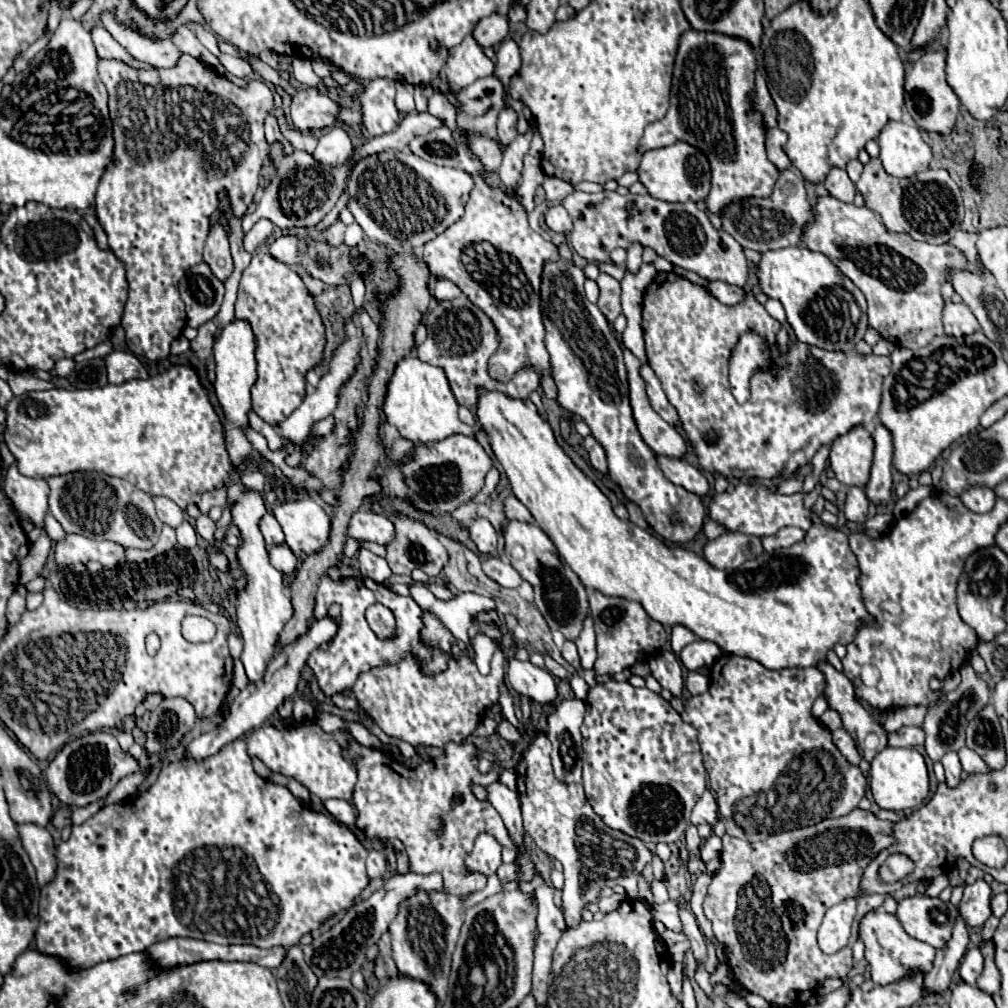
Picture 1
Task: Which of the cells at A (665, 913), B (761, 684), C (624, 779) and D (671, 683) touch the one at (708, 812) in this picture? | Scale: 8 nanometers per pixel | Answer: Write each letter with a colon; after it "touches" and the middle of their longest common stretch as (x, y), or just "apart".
A: apart
B: touches (717, 806)
C: touches (694, 806)
D: apart

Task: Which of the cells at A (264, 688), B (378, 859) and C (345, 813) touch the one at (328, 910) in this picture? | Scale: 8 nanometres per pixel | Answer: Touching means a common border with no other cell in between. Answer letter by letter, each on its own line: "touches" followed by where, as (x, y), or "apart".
A: touches (216, 752)
B: touches (366, 866)
C: touches (337, 820)

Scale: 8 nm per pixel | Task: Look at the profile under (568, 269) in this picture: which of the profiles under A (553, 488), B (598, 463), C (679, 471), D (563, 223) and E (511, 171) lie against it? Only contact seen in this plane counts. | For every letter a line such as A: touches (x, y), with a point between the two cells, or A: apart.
A: touches (663, 539)
B: touches (603, 450)
C: touches (673, 482)
D: apart
E: apart

